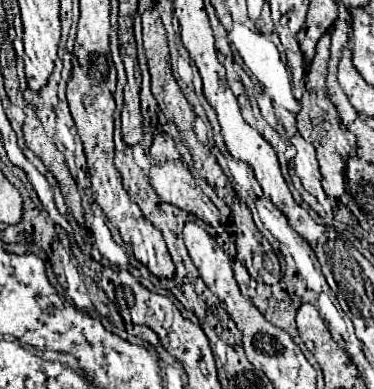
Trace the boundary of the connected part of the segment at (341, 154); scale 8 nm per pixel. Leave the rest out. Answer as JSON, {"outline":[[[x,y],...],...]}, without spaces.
{"outline":[[[333,27],[323,33],[323,37],[317,41],[317,51],[311,61],[309,73],[307,73],[307,93],[301,99],[301,111],[297,115],[297,129],[305,141],[311,141],[313,147],[317,149],[317,159],[321,165],[321,175],[323,175],[323,189],[329,197],[339,199],[345,193],[345,157],[355,155],[355,137],[343,127],[335,105],[331,103],[327,95],[327,85],[325,85],[325,75],[327,75],[327,61],[329,61],[329,45],[331,45],[331,33]]]}

